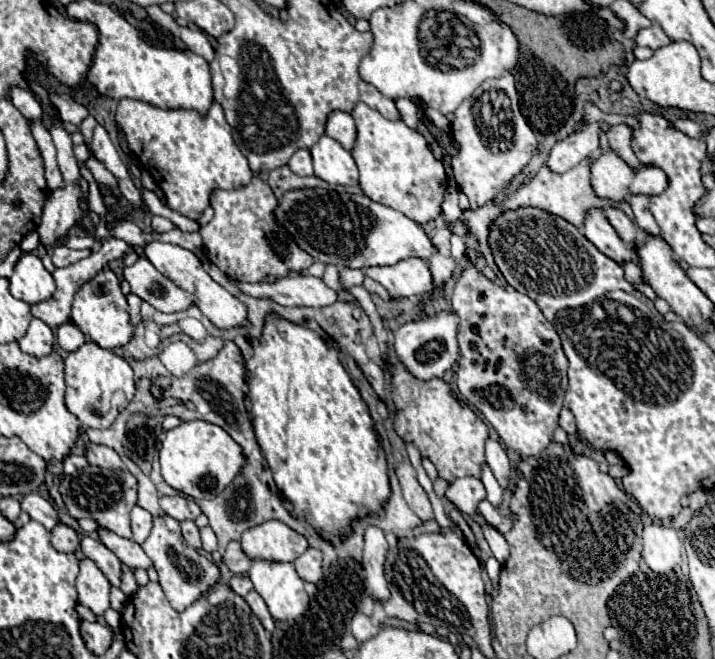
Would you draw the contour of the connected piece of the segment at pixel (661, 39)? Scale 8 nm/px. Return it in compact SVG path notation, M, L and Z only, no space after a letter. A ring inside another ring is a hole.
M653 24L653 26L643 28L643 30L637 32L635 44L637 44L637 46L649 46L649 48L657 50L657 48L661 48L661 46L671 44L671 40L667 38L667 34L663 34L661 26L655 26L655 24Z

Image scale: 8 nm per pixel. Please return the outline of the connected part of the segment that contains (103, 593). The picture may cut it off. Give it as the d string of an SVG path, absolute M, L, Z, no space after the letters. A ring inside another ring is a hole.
M89 558L81 560L81 570L77 576L77 594L79 602L91 608L97 616L101 616L109 608L109 580Z

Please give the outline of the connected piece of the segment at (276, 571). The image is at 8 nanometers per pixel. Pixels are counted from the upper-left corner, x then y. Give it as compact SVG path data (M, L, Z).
M259 558L251 564L247 574L255 590L267 602L273 620L295 620L307 610L309 596L303 590L303 580L291 562Z

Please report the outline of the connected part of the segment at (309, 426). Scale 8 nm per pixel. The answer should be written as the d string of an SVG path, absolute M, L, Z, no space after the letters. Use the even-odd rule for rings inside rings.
M271 312L265 318L259 342L253 346L253 356L245 360L245 368L253 430L275 484L289 502L293 516L309 522L315 530L337 532L349 528L357 516L379 512L391 492L385 452L377 440L369 408L341 366L337 350L317 332Z

